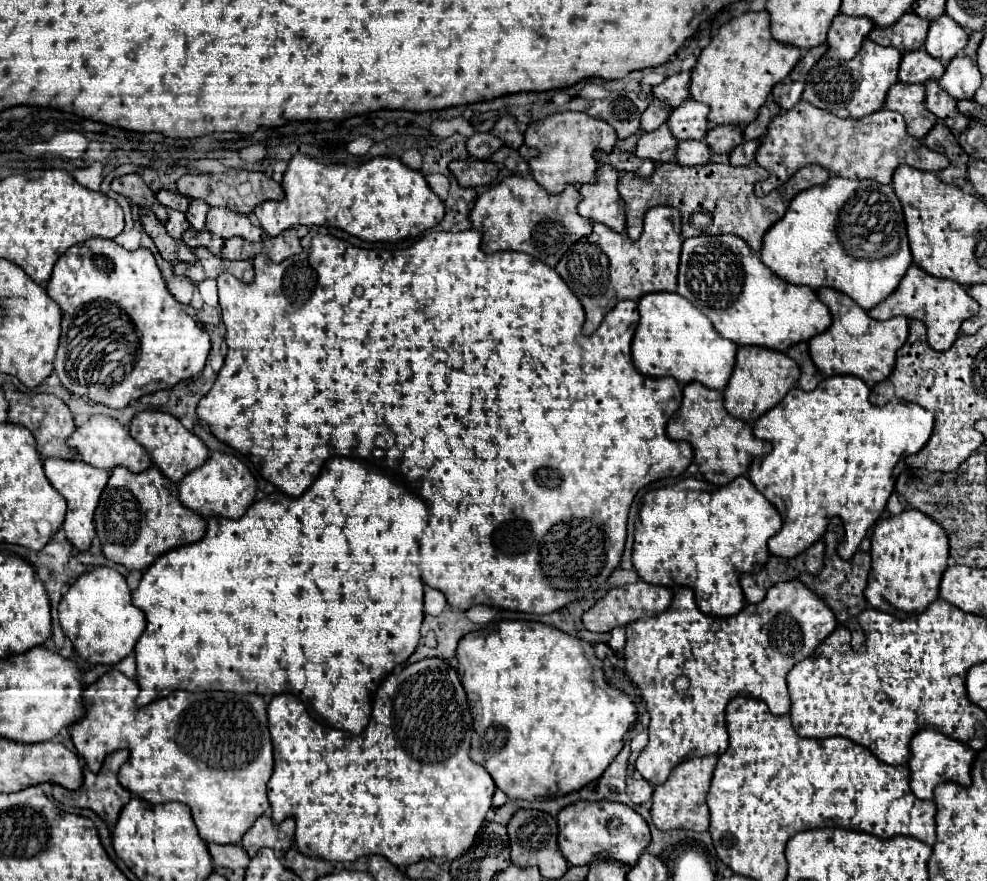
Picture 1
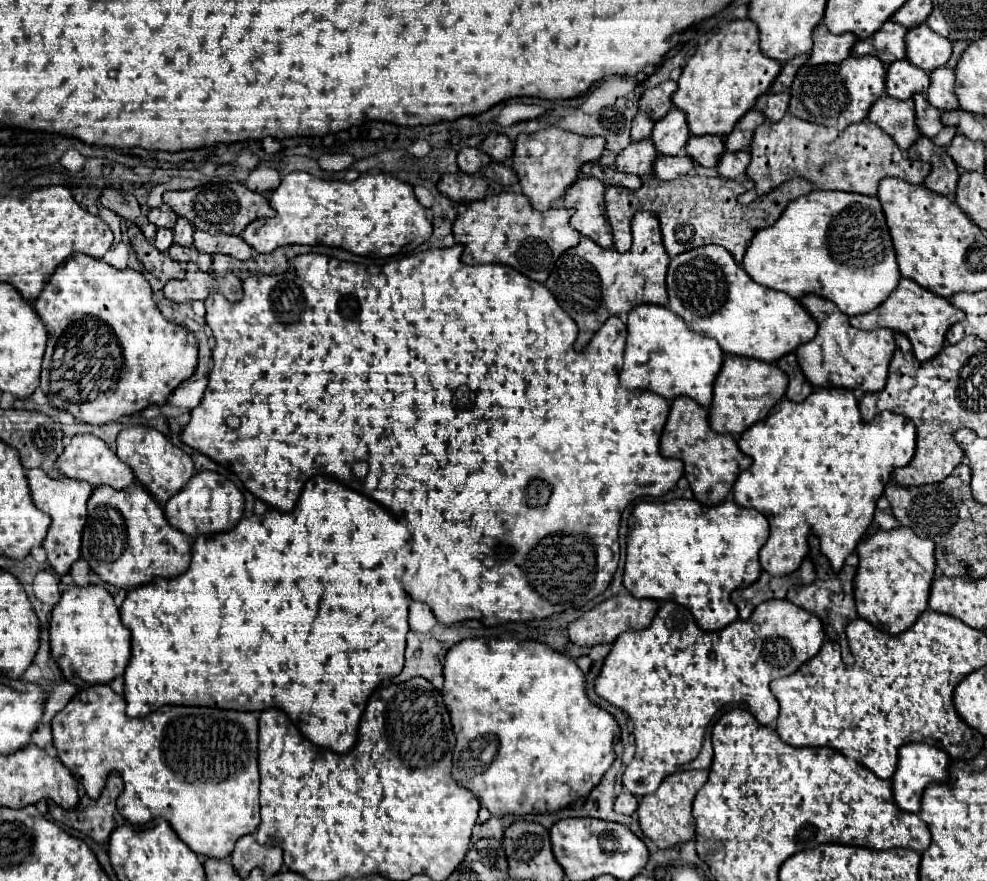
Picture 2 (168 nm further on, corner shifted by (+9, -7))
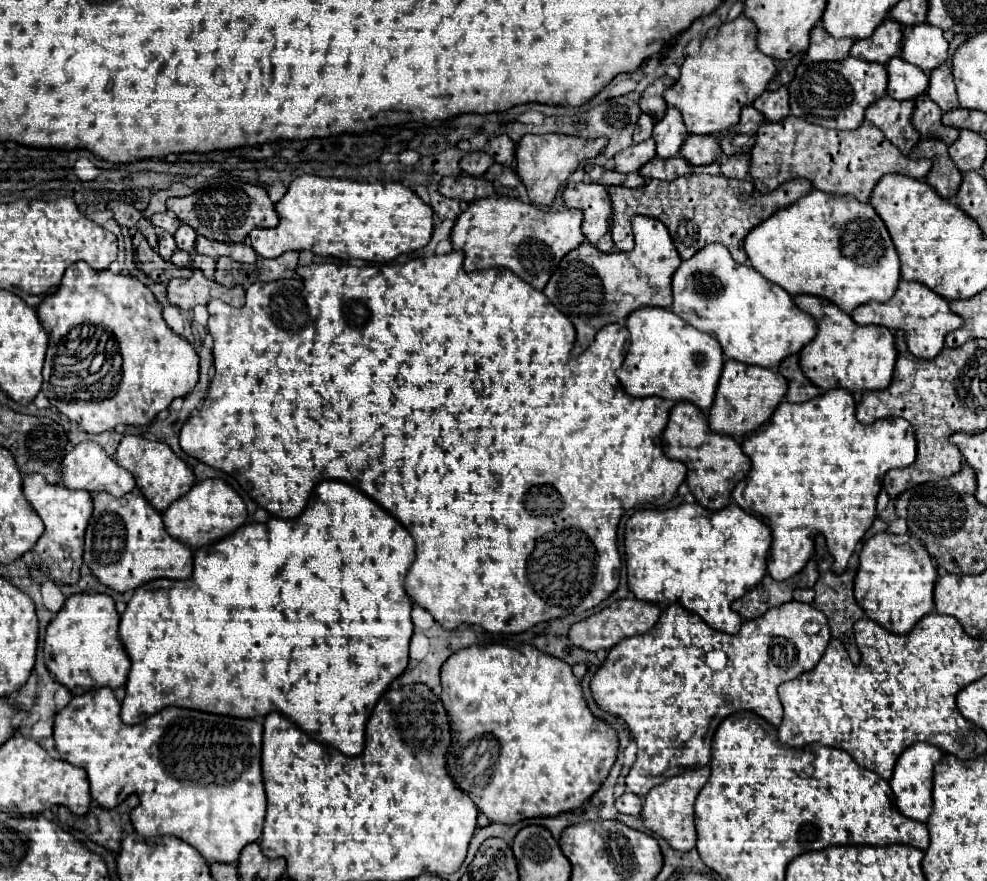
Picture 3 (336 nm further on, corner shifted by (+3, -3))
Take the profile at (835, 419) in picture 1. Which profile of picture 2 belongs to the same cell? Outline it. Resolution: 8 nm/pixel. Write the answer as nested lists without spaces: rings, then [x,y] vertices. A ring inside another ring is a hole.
[[[819,388],[803,402],[791,402],[783,398],[773,406],[769,416],[739,438],[739,450],[753,460],[751,468],[741,472],[737,484],[733,484],[733,502],[741,508],[753,508],[761,512],[771,526],[769,540],[761,548],[761,568],[771,576],[785,576],[799,568],[809,552],[808,536],[813,532],[821,540],[821,552],[839,572],[845,558],[855,550],[857,542],[873,522],[875,502],[883,496],[883,490],[895,468],[903,468],[915,454],[915,426],[909,418],[893,412],[881,412],[871,422],[863,422],[859,416],[857,400],[853,392],[845,388]]]

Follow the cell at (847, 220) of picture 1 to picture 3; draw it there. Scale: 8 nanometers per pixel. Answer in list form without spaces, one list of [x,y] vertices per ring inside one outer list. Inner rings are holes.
[[[813,190],[803,196],[803,200],[791,204],[791,208],[775,212],[775,216],[767,218],[763,224],[755,226],[749,232],[745,240],[745,252],[751,266],[761,276],[787,290],[791,296],[821,296],[849,314],[857,306],[867,302],[887,302],[895,294],[897,284],[901,280],[899,256],[885,222],[879,218],[879,214],[869,202],[857,202],[853,196],[843,194],[823,194]]]

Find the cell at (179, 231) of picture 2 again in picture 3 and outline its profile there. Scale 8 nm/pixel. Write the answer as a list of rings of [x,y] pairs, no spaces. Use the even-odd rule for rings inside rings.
[[[181,224],[179,230],[175,232],[177,248],[187,250],[187,252],[191,252],[195,248],[195,238],[197,238],[197,232],[191,226],[187,226],[187,224]]]

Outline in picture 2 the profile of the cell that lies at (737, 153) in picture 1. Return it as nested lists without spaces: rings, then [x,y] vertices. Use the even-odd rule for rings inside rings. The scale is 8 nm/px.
[[[741,150],[741,152],[725,152],[721,156],[719,164],[717,164],[719,176],[729,178],[729,180],[743,176],[745,170],[747,170],[747,166],[749,166],[749,160],[751,160],[751,156],[745,150]]]

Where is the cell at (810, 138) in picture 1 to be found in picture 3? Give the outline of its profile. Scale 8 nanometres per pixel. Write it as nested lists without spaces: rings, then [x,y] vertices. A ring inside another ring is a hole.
[[[787,116],[783,122],[765,122],[757,132],[757,142],[751,150],[751,178],[759,194],[775,190],[779,184],[793,178],[807,178],[813,188],[829,194],[851,194],[867,202],[875,184],[885,174],[905,174],[909,178],[925,178],[931,170],[931,160],[911,160],[895,148],[879,128],[861,124],[855,130],[825,130],[803,118]]]

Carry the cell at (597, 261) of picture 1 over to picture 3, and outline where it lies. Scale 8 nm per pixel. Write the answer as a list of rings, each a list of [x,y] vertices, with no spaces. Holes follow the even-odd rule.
[[[633,216],[633,232],[633,252],[605,254],[585,240],[563,256],[559,268],[543,288],[545,296],[573,322],[577,330],[573,356],[585,352],[603,326],[627,318],[633,310],[643,306],[669,308],[673,304],[671,278],[681,264],[681,256],[677,254],[665,224],[649,216]]]

